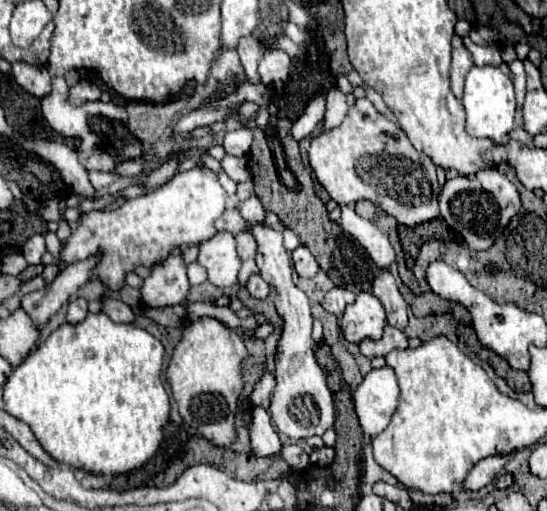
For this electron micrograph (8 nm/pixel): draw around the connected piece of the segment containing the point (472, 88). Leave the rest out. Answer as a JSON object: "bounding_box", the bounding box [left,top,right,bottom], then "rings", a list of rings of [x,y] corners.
{"bounding_box":[462,66,514,142],"rings":[[[474,66],[468,72],[462,104],[466,110],[466,132],[474,138],[490,138],[494,142],[502,142],[502,138],[514,128],[514,84],[496,66]]]}

